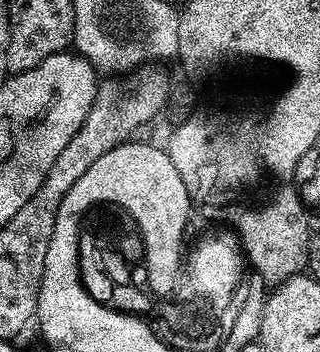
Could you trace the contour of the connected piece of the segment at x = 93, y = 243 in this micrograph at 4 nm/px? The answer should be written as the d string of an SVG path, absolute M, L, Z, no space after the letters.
M98 197L95 201L90 201L90 205L86 205L86 211L78 216L78 233L74 233L74 266L78 273L78 289L82 289L82 293L88 293L92 298L93 305L104 307L109 305L114 317L126 317L126 321L138 321L141 313L153 314L156 307L163 304L158 293L166 293L166 289L154 289L154 280L150 278L150 241L146 241L146 229L142 229L142 221L138 221L138 217L134 217L134 209L130 209L130 205L122 205L122 201L109 201L107 197Z

